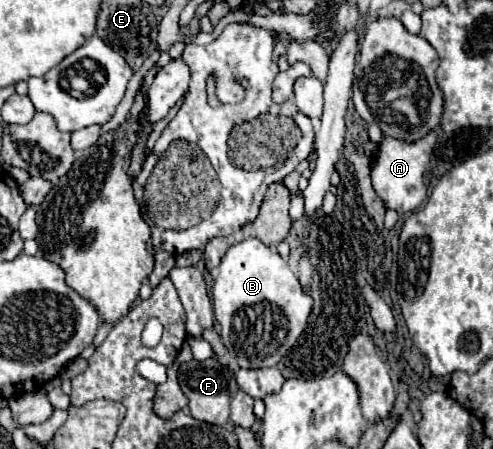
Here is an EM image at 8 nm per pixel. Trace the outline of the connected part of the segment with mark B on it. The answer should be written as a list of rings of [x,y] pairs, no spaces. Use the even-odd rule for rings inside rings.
[[[247,237],[241,243],[235,243],[229,247],[225,257],[221,259],[221,265],[217,269],[217,277],[213,281],[211,299],[217,323],[221,325],[221,339],[229,353],[233,353],[233,361],[243,369],[263,369],[263,367],[275,367],[279,359],[293,347],[293,343],[299,339],[299,335],[305,329],[309,311],[313,301],[309,295],[303,293],[299,279],[289,269],[287,261],[271,247],[267,247],[257,237]]]

